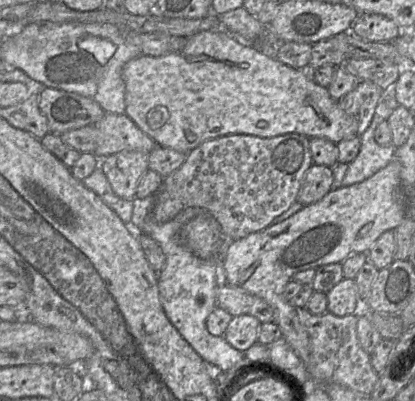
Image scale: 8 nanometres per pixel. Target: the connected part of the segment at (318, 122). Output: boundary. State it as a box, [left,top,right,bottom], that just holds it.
[123,29,358,154]

